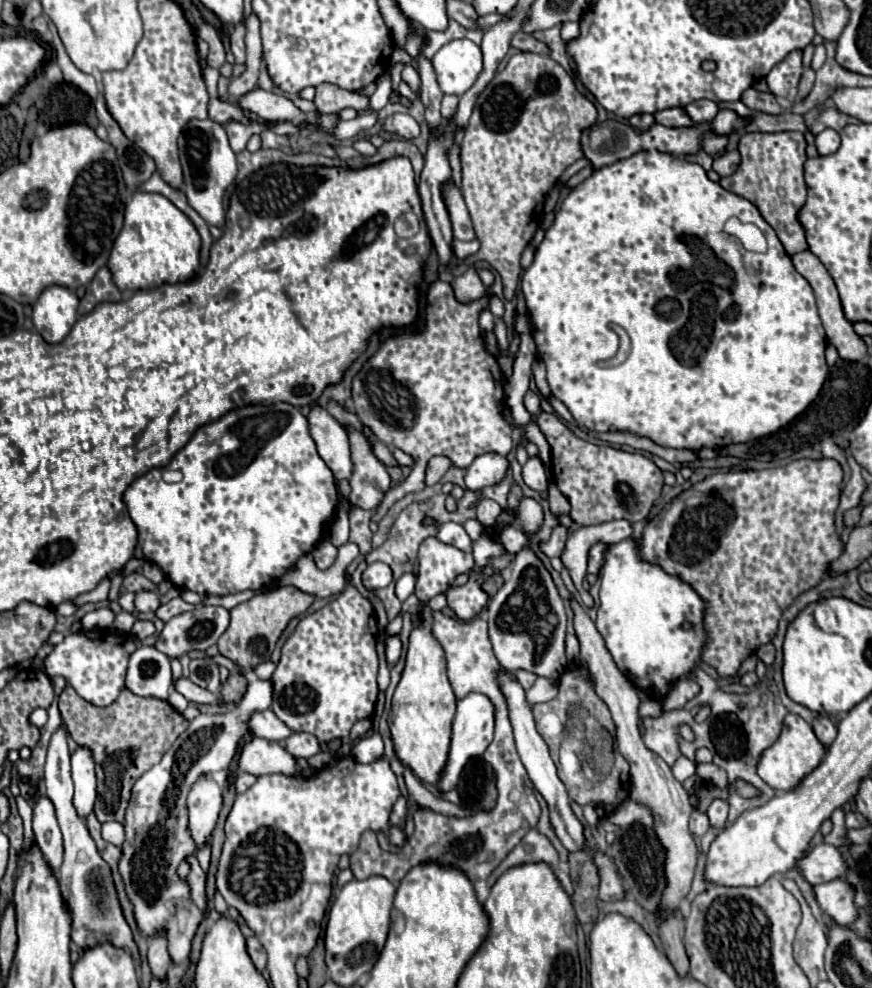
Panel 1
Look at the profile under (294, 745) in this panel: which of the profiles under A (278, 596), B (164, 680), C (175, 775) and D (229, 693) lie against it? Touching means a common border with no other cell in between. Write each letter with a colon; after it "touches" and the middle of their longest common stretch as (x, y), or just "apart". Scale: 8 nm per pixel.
A: apart
B: apart
C: apart
D: apart

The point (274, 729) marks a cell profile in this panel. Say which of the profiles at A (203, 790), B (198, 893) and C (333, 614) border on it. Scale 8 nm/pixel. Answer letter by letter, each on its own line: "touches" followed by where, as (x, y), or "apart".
A: apart
B: apart
C: touches (281, 720)

